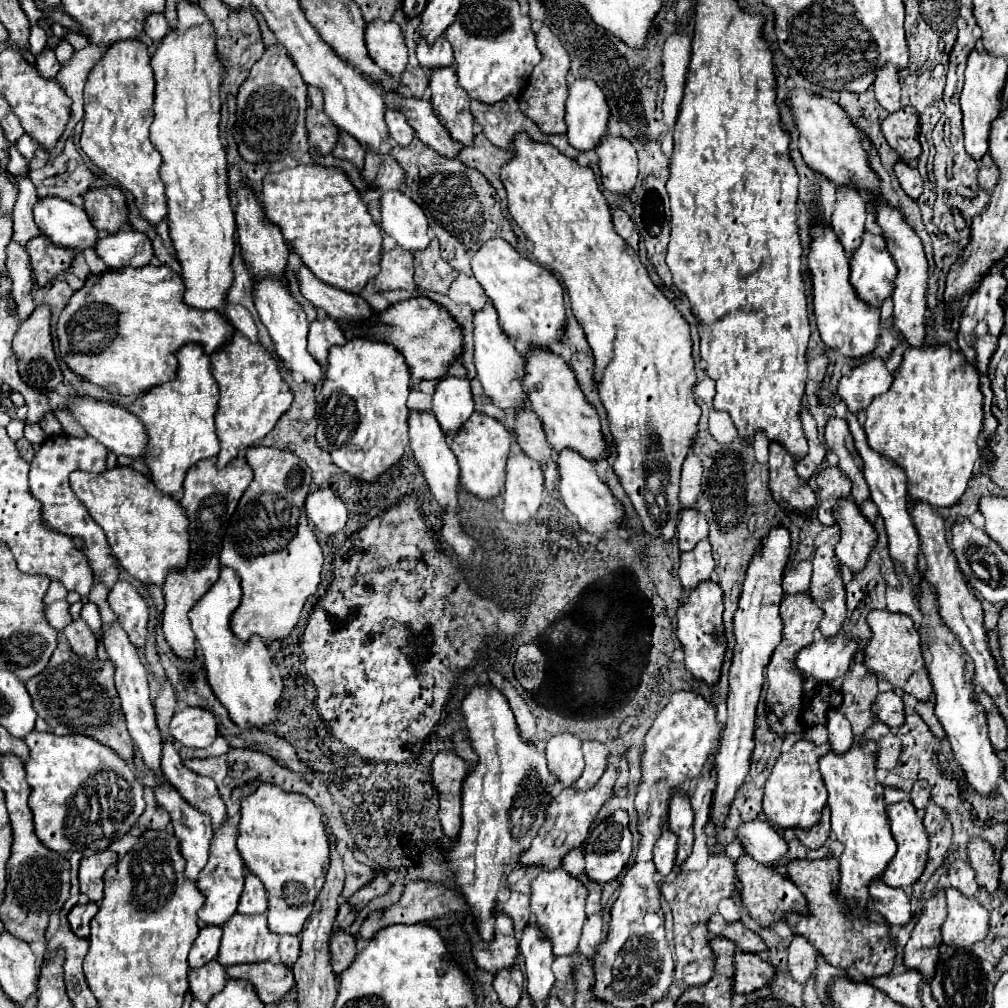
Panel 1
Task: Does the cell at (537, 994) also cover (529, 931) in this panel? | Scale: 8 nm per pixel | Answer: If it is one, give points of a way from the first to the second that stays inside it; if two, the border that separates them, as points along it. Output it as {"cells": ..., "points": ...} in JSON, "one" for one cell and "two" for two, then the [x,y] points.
{"cells":"one","points":[[539,992],[526,953]]}

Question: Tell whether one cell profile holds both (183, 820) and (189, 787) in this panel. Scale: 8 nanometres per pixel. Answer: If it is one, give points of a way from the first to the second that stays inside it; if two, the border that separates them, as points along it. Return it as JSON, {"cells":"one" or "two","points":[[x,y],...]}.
{"cells":"two","points":[[167,782],[176,788],[180,796],[185,801],[188,801],[188,804],[210,816],[213,835]]}

